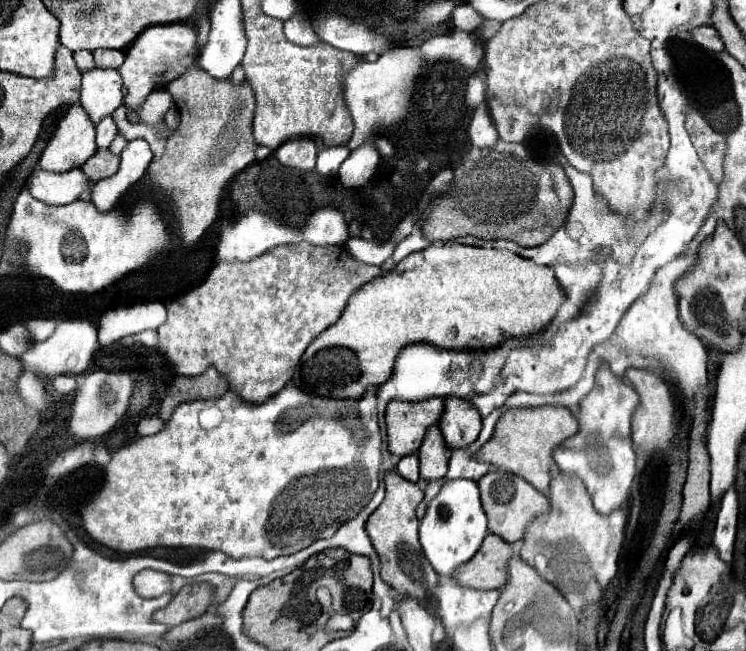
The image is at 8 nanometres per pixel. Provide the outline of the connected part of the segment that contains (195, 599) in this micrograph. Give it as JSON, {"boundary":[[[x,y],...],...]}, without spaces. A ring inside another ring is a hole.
{"boundary":[[[210,584],[184,586],[166,608],[162,608],[154,614],[154,622],[178,626],[186,620],[198,618],[210,608],[212,596],[214,596],[214,588]]]}

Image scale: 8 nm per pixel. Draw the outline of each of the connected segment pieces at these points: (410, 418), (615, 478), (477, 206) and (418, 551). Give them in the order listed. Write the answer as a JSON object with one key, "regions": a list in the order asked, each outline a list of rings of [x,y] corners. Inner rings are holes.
{"regions":[[[[430,398],[426,402],[390,402],[386,408],[388,448],[396,456],[408,456],[422,446],[426,430],[440,422],[444,412],[442,398]]],[[[602,364],[602,368],[596,374],[594,390],[580,404],[580,432],[568,438],[554,452],[554,462],[558,464],[558,468],[582,480],[582,484],[594,500],[594,508],[602,514],[610,514],[612,510],[624,508],[630,500],[636,476],[636,454],[632,448],[630,424],[632,414],[634,410],[638,410],[638,406],[640,402],[636,390],[618,376],[614,384],[614,374],[606,364]]],[[[494,152],[496,158],[480,160],[478,164],[466,164],[454,170],[454,182],[446,194],[434,196],[430,212],[424,218],[422,230],[430,240],[450,240],[458,236],[476,236],[484,240],[512,240],[520,246],[540,246],[544,244],[558,226],[566,220],[566,214],[574,200],[574,190],[560,164],[546,164],[534,160],[508,160],[516,158],[512,154]]],[[[386,472],[386,498],[380,508],[370,516],[366,530],[372,544],[382,560],[382,580],[392,586],[400,598],[414,598],[418,602],[426,600],[428,592],[436,588],[438,574],[426,562],[422,546],[418,542],[418,518],[416,508],[424,500],[424,492],[418,484],[404,480],[396,472]]]]}

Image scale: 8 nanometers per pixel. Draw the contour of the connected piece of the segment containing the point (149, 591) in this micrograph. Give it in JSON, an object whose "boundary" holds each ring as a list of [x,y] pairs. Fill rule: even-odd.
{"boundary":[[[142,570],[134,576],[134,590],[142,598],[156,598],[170,592],[170,576],[164,572]]]}

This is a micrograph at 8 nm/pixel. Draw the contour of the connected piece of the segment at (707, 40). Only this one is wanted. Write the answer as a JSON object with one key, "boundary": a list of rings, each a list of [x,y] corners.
{"boundary":[[[700,26],[700,28],[694,28],[692,30],[692,38],[706,50],[712,50],[712,52],[718,52],[718,50],[724,50],[724,42],[718,34],[718,30],[714,30],[712,26]]]}

